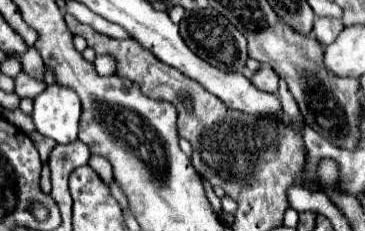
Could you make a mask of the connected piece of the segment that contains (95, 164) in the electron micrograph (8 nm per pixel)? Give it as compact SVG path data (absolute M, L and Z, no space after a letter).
M92 154L88 164L102 176L102 180L104 180L106 184L110 184L110 180L112 180L112 166L110 166L110 162L108 162L104 156L96 156L96 154Z

